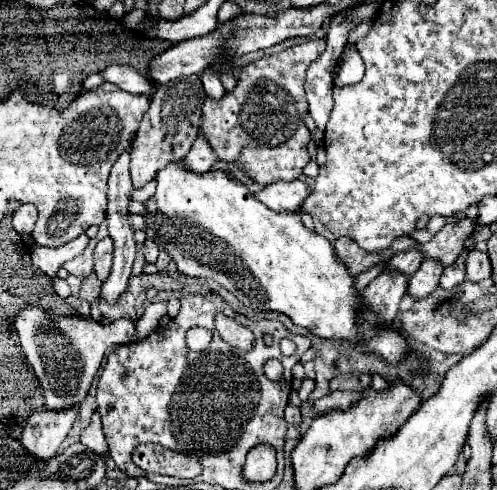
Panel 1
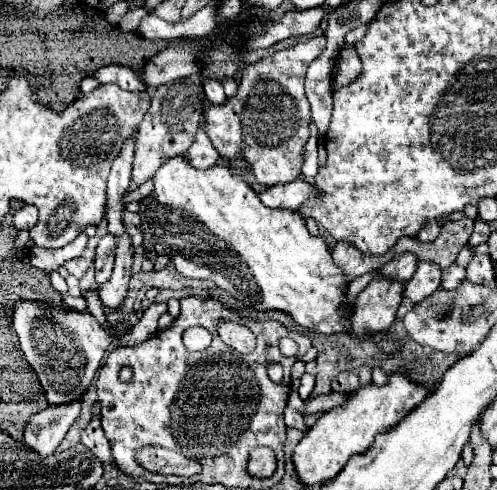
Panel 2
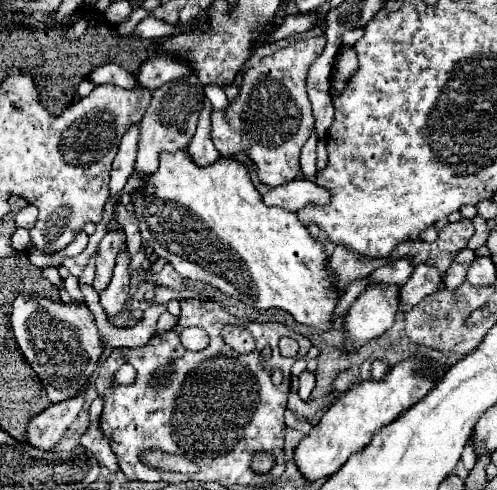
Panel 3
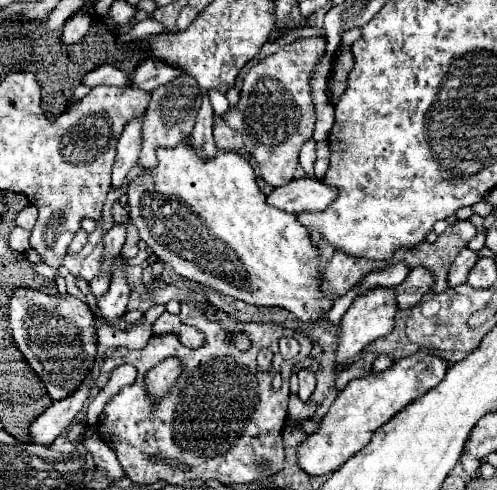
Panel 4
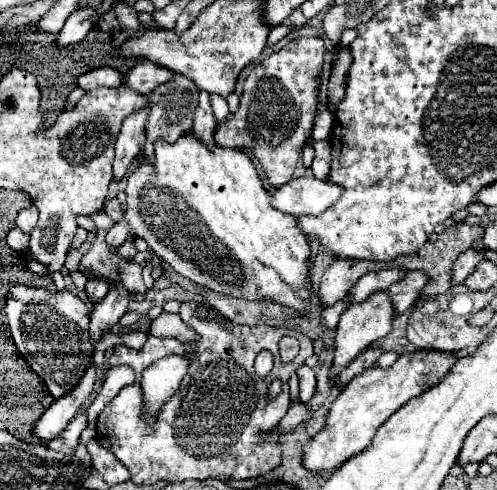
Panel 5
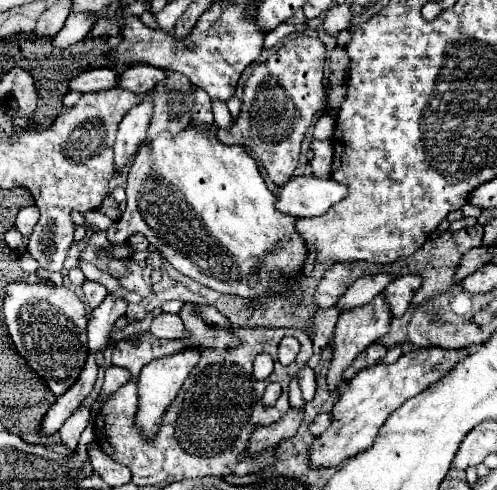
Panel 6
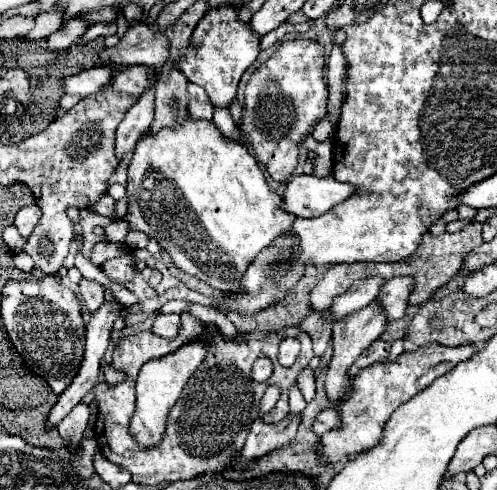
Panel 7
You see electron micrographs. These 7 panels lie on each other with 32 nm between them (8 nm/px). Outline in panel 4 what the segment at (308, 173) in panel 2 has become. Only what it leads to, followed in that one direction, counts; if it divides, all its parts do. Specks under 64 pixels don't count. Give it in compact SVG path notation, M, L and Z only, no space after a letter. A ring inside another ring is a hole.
M310 140L306 144L306 148L302 148L300 152L300 164L304 168L304 172L310 176L312 174L312 166L314 166L314 160L316 160L316 154L314 154L314 140Z

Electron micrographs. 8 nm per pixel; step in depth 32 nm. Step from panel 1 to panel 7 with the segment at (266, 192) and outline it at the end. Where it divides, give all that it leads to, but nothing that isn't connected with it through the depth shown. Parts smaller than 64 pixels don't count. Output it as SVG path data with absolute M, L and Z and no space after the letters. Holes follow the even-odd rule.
M298 174L292 176L286 186L282 208L302 218L316 218L356 192L358 190L354 184L338 182L332 176L318 178L312 174Z

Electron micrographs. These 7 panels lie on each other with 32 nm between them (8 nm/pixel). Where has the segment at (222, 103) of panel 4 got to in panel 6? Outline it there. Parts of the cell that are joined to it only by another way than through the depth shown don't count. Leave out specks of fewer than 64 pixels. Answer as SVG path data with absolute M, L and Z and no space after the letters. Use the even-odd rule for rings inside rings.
M212 102L212 108L214 108L214 124L226 132L230 132L232 128L232 116L228 112L228 108L224 104L216 104Z

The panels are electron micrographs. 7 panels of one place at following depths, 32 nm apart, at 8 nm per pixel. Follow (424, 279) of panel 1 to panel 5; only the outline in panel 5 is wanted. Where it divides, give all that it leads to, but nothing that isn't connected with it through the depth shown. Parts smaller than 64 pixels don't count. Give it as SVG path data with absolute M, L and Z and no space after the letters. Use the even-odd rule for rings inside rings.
M418 270L408 272L400 282L396 282L388 288L396 316L404 314L410 306L414 306L414 300L418 296L420 288L424 288L424 274L418 272Z

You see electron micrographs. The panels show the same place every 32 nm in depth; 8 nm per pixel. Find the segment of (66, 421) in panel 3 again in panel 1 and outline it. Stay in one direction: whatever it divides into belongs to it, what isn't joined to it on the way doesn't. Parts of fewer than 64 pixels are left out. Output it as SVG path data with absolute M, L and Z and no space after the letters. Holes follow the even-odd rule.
M78 406L62 408L62 410L38 410L32 412L24 430L22 444L28 452L34 452L40 460L48 460L58 452L58 446L66 438L74 420L78 418Z

